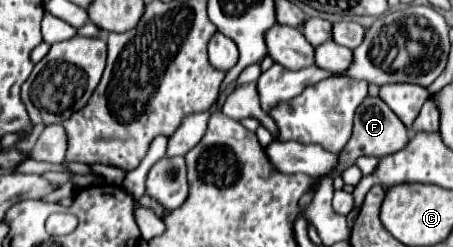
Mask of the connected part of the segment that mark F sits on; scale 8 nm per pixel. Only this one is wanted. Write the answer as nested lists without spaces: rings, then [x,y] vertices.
[[[366,96],[364,102],[358,106],[356,116],[354,116],[354,132],[350,142],[344,146],[342,154],[340,154],[340,168],[336,168],[336,172],[328,172],[330,178],[340,176],[344,168],[352,166],[360,156],[388,156],[394,154],[398,150],[402,150],[408,144],[408,128],[404,124],[400,124],[400,120],[396,120],[396,114],[380,100],[380,98],[372,98]]]

